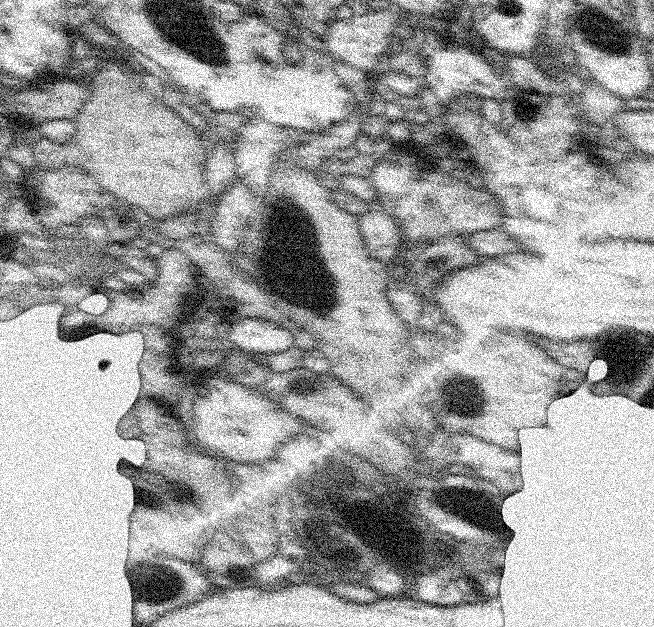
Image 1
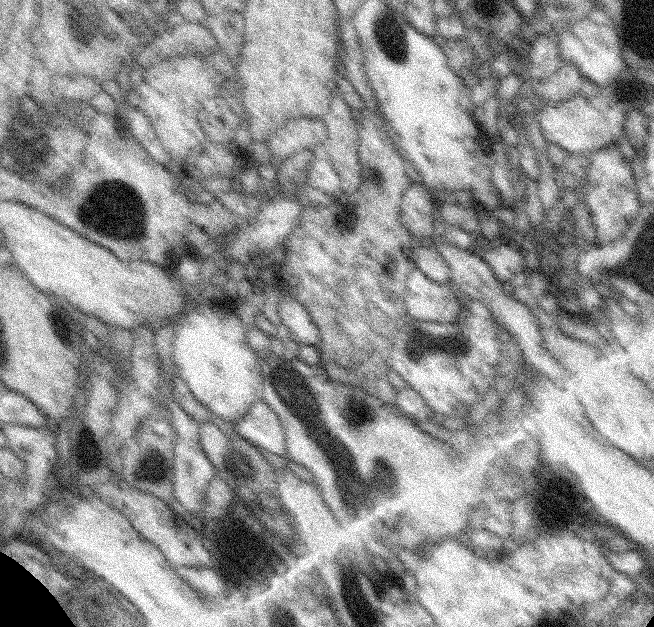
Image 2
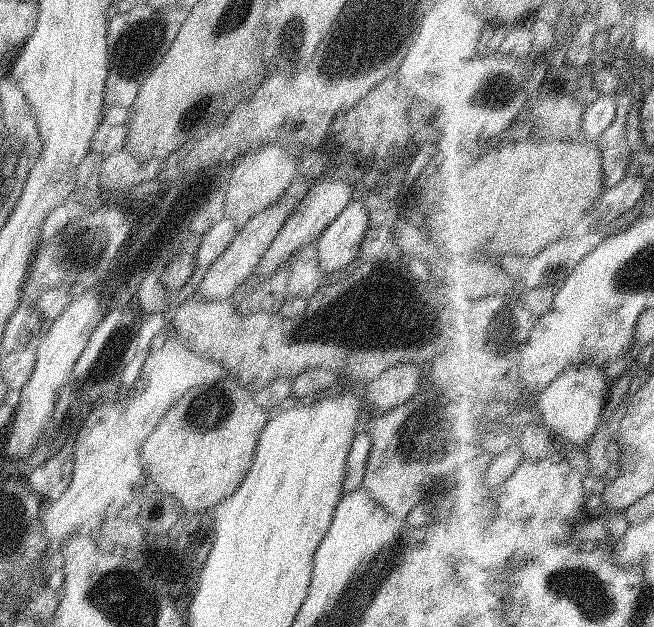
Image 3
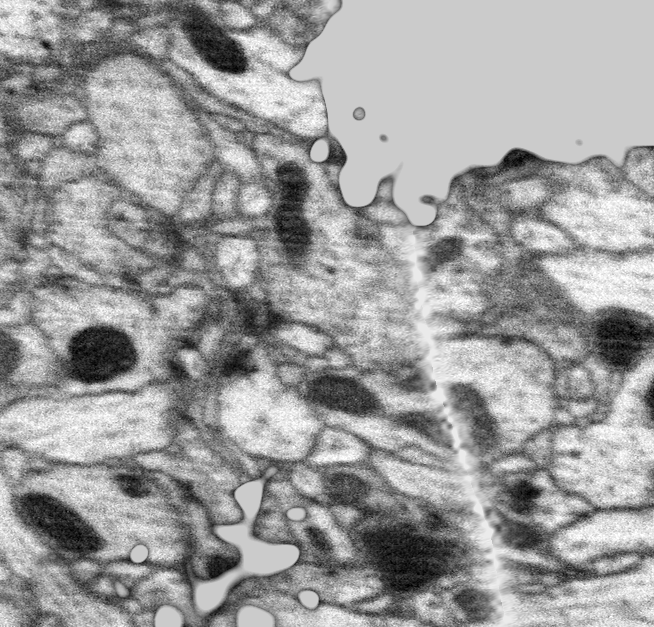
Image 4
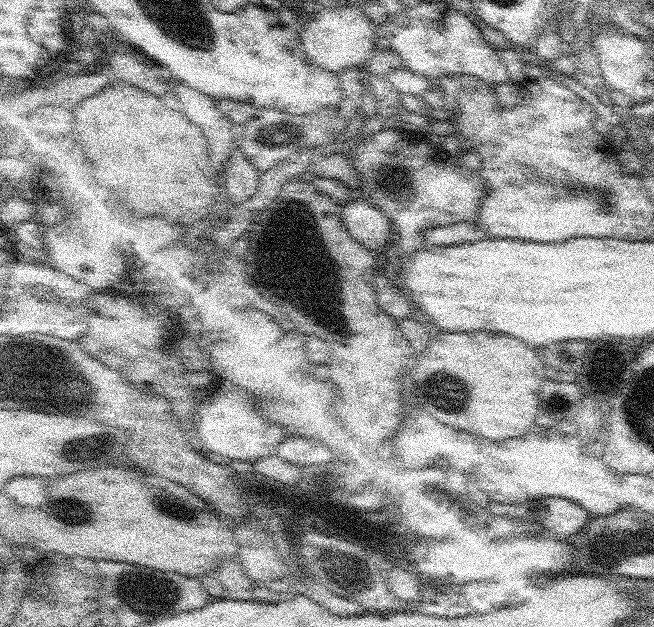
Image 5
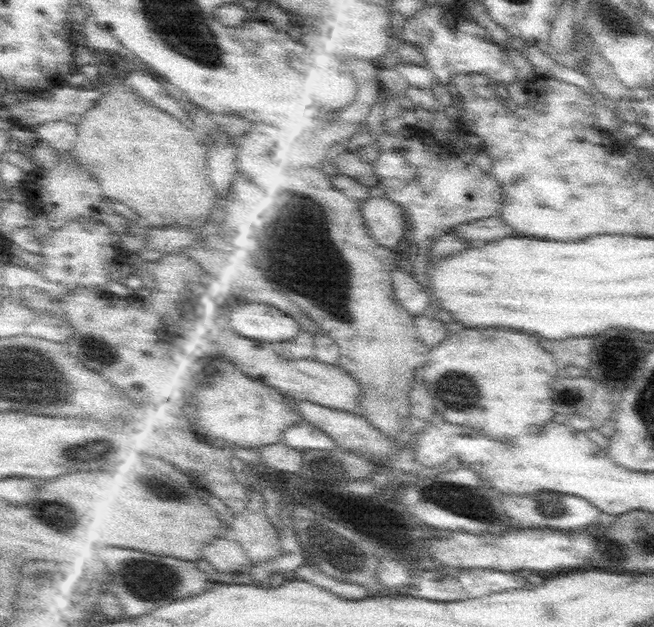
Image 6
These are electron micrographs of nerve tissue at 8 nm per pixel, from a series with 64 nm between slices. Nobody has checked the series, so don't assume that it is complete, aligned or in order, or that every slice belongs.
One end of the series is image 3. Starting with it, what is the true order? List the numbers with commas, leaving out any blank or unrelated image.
3, 5, 6, 1, 4, 2

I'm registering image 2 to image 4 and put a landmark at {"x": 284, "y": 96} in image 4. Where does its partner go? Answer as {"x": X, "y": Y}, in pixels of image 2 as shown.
{"x": 415, "y": 109}

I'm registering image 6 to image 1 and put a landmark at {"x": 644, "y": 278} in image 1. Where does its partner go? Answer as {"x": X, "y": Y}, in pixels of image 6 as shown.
{"x": 642, "y": 273}

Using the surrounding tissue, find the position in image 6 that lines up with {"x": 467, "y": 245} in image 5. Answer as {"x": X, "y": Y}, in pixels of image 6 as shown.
{"x": 477, "y": 241}

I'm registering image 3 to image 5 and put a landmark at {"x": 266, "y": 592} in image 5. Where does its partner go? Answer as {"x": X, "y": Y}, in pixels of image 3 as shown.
{"x": 94, "y": 165}

